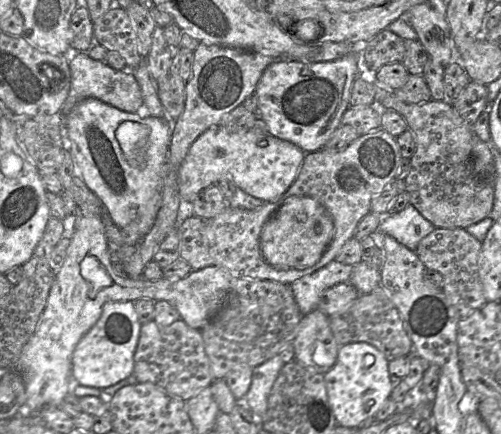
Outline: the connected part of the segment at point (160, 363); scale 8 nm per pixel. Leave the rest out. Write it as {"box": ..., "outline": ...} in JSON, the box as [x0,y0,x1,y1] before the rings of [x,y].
{"box":[133,319,215,401],"outline":[[[182,319],[170,325],[160,325],[154,320],[142,324],[134,354],[133,375],[140,383],[155,384],[175,397],[187,401],[215,381],[206,355],[201,331],[189,327]]]}

